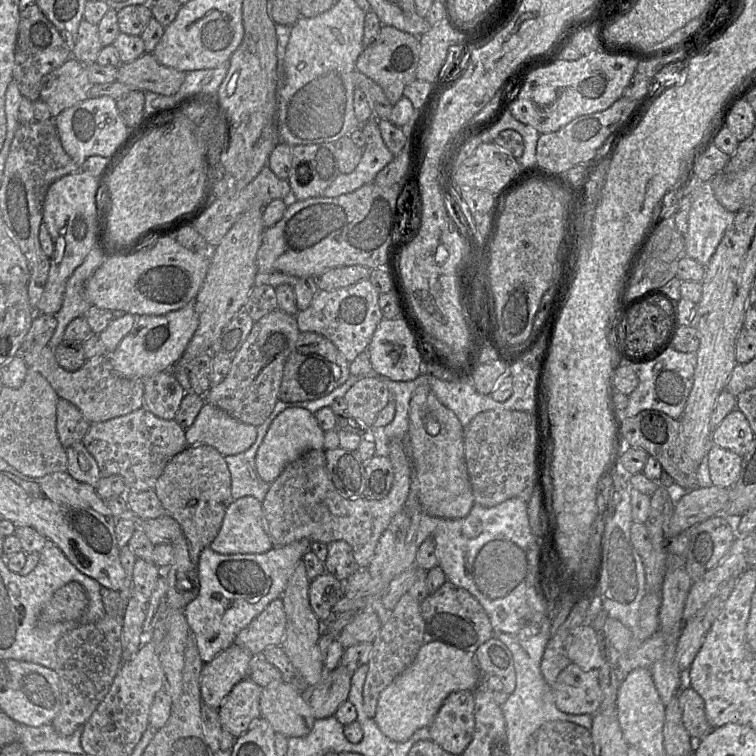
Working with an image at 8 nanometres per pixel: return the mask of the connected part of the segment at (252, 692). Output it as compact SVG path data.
M250 679L236 685L218 709L223 729L236 738L244 734L254 720L261 718L261 693L262 688Z

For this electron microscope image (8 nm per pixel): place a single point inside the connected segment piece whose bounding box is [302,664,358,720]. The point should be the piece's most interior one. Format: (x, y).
(325, 697)

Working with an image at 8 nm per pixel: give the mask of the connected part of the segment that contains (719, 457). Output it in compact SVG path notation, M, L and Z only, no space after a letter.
M714 445L708 452L708 466L713 485L730 488L740 478L742 457Z

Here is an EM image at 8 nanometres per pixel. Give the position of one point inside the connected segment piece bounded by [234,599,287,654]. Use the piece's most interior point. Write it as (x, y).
(268, 630)

